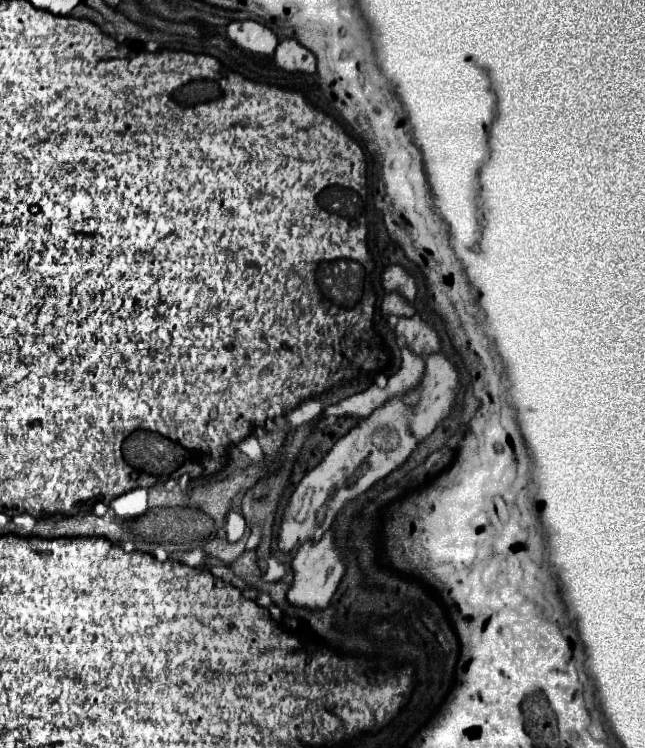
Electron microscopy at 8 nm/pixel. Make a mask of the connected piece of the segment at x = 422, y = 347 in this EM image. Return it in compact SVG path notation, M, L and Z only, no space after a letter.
M418 316L414 318L402 318L394 324L394 336L398 342L402 342L406 348L410 348L416 356L430 356L436 350L440 350L440 338L434 332L432 326L422 322Z

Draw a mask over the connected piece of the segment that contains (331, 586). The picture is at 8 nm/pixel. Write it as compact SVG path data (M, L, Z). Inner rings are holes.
M326 532L320 542L316 544L304 544L298 548L294 560L292 560L292 572L294 580L292 586L286 594L288 604L296 608L306 608L306 610L324 610L330 604L330 598L334 596L340 578L344 576L344 562L342 562L342 552L334 546L332 532ZM332 554L338 558L334 560Z

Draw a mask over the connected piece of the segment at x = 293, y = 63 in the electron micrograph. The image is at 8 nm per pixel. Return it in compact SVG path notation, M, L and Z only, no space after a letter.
M296 40L280 42L274 54L274 62L284 72L304 72L304 74L316 72L314 54L306 46L298 44Z

